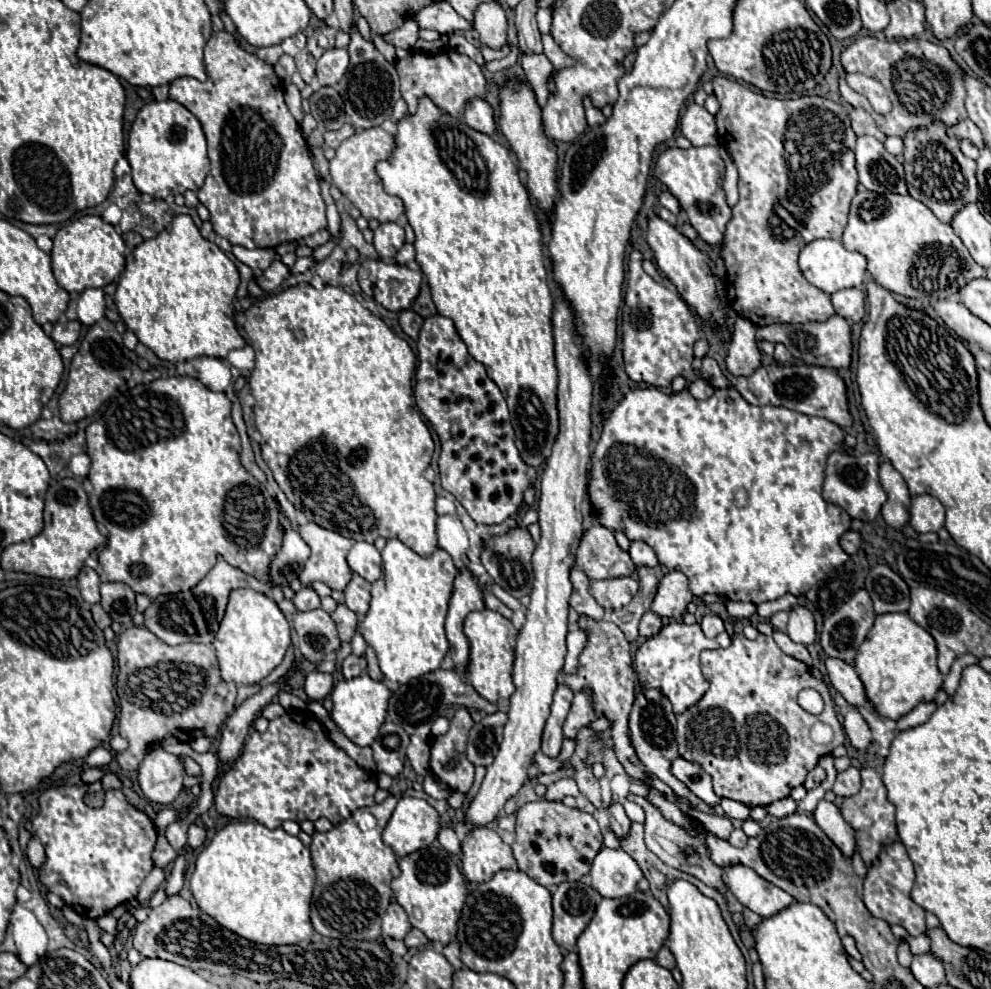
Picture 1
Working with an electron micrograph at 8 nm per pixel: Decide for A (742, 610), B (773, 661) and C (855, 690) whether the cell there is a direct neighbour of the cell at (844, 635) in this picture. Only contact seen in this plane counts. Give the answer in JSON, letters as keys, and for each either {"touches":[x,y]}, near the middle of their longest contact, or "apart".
{"A":"apart","B":"apart","C":{"touches":[839,659]}}

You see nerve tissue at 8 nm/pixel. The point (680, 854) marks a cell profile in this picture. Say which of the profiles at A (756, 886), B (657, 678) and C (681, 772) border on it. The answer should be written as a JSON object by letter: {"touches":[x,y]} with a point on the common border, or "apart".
{"A":{"touches":[730,890]},"B":"apart","C":"apart"}

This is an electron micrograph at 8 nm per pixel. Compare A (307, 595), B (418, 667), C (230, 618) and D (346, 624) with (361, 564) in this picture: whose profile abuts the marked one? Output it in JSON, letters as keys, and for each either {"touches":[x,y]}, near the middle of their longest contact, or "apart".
{"A":"apart","B":{"touches":[381,566]},"C":"apart","D":"apart"}

